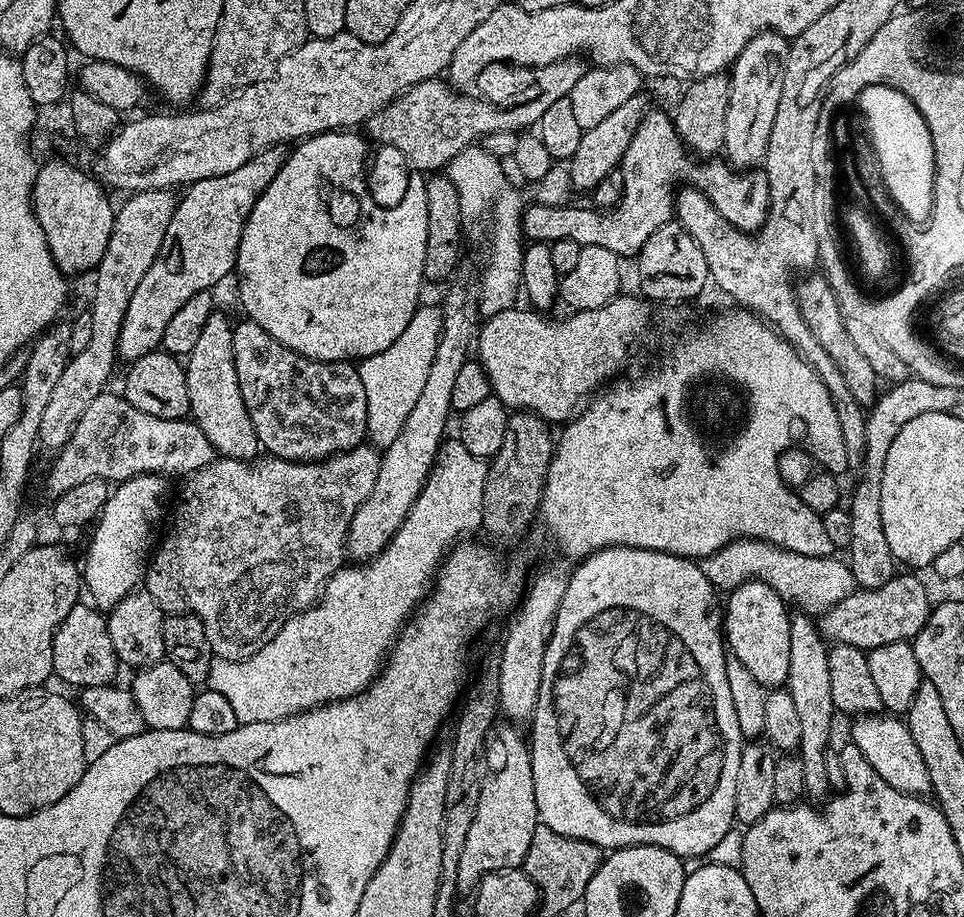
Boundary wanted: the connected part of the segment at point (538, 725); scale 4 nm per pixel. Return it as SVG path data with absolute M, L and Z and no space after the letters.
M603 548L600 552L591 552L583 560L579 561L571 569L568 585L566 586L566 594L562 594L562 602L558 606L552 637L546 646L546 658L542 666L542 686L538 694L536 713L532 715L530 721L530 727L532 727L530 747L532 750L532 769L534 770L534 802L536 803L536 815L539 823L550 826L550 830L558 830L558 834L566 834L570 838L578 838L591 844L597 844L605 850L630 848L634 844L653 844L659 848L670 850L681 858L689 856L707 857L708 851L714 846L718 846L718 842L722 842L722 838L726 838L728 831L734 827L736 819L734 814L734 794L738 786L738 762L740 761L742 737L738 730L738 718L734 714L734 702L730 698L730 686L726 683L727 661L722 600L718 595L718 589L708 581L706 574L702 574L700 565L695 559L687 556L675 556L669 552L655 552L649 548Z

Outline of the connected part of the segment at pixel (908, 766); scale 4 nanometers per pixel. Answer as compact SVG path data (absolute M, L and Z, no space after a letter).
M869 714L857 716L851 721L852 736L850 742L874 766L882 782L890 782L894 790L904 792L907 796L927 797L932 791L930 774L926 770L926 762L918 745L914 742L914 734L910 734L907 723L892 714Z

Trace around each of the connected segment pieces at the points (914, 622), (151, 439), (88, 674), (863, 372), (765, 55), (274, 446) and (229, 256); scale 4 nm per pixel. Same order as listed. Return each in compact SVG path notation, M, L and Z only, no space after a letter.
M897 574L890 582L877 588L860 588L850 593L830 610L820 613L818 627L825 641L849 644L865 650L886 646L890 642L909 642L926 626L934 600L928 597L924 584L916 574Z
M105 390L86 406L86 412L78 418L78 426L74 426L74 434L70 434L55 456L56 461L48 472L48 488L53 497L90 478L119 482L147 472L191 474L205 468L214 459L214 451L206 434L191 419L167 420L142 414L123 395L115 396L112 390Z
M78 602L62 618L52 634L52 670L55 679L73 684L76 690L90 686L106 686L117 679L118 661L105 613L88 602Z
M816 274L805 275L801 279L805 280L796 284L796 301L802 310L802 318L806 318L806 324L810 326L810 330L814 330L814 338L818 338L818 342L826 349L826 354L830 354L834 366L838 366L842 379L850 389L850 395L854 397L854 402L858 402L867 410L876 403L877 395L882 388L882 381L874 374L870 361L858 350L858 346L854 346L854 338L850 338L848 321L844 311L839 308L828 277L823 274L812 275Z
M767 31L760 32L754 38L750 38L750 42L746 42L746 46L742 50L742 54L734 63L732 63L730 69L730 79L732 85L730 86L730 106L726 106L726 134L724 135L723 151L728 152L726 155L727 163L735 166L740 170L747 170L757 167L763 161L766 154L766 146L770 142L770 129L774 127L774 114L778 114L778 98L782 98L782 82L784 81L784 67L786 66L786 58L788 57L788 50L790 47L789 37L784 36L781 32Z
M247 318L241 319L241 324L237 323L232 329L232 341L234 342L234 362L238 370L238 390L242 390L242 402L246 402L246 410L250 414L250 422L254 422L254 430L260 439L261 449L265 453L282 460L299 460L307 462L309 460L324 460L327 456L337 456L339 452L348 452L352 448L359 448L365 443L368 434L368 411L366 410L366 389L362 387L360 369L355 363L343 360L311 360L270 338L258 322Z
M277 146L262 150L246 166L238 166L238 170L230 170L230 174L218 174L218 178L202 178L198 182L187 185L176 202L174 218L170 218L170 226L166 226L166 238L162 242L162 250L158 250L158 258L146 270L142 282L138 282L138 290L130 298L130 306L126 306L126 318L122 322L122 330L116 347L119 359L131 362L142 358L147 352L155 352L162 345L162 334L166 334L166 322L189 300L193 294L215 289L219 280L233 275L238 246L242 238L242 230L248 221L248 215L254 210L258 198L270 186L274 174L284 165L286 152Z

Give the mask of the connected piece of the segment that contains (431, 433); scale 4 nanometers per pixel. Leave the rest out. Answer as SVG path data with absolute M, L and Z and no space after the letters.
M452 288L442 303L442 326L438 338L438 350L434 354L434 362L430 366L430 374L426 374L426 386L422 386L422 394L418 402L414 402L414 410L406 418L398 438L383 449L378 466L378 478L374 478L374 490L358 506L354 518L348 527L348 547L346 549L353 561L367 562L382 552L394 538L394 534L402 526L410 506L418 498L426 478L430 474L440 446L446 439L444 431L448 428L448 416L452 412L450 394L454 390L458 370L470 358L478 329L482 323L480 305L475 291L468 288Z

